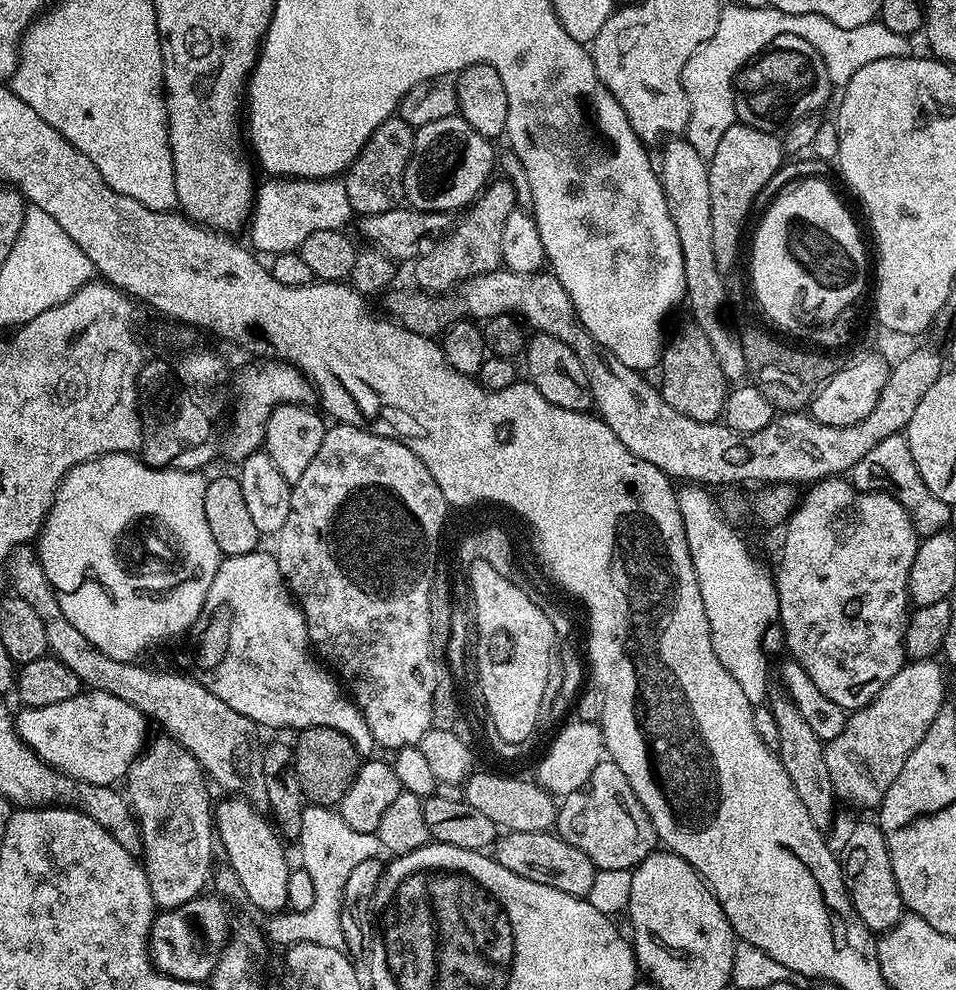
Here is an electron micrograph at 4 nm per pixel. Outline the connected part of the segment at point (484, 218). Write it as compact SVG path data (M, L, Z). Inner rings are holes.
M507 178L499 179L493 179L476 197L471 207L459 217L461 220L457 219L451 225L447 235L437 240L432 249L423 253L411 265L417 289L443 294L453 291L472 276L494 272L501 267L502 230L506 227L506 218L510 218L510 214L517 211L518 197Z

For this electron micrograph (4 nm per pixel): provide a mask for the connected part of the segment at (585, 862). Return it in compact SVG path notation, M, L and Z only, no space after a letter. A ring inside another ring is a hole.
M505 831L494 845L494 859L506 870L518 874L518 878L530 878L530 882L542 882L542 886L554 886L571 896L588 897L598 869L578 846L570 846L555 831L510 832Z

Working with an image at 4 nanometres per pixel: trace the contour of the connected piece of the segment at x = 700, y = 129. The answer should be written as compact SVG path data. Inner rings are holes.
M738 2L732 6L725 5L721 9L714 38L695 52L682 70L682 82L690 104L686 139L704 161L711 160L714 150L718 150L722 134L726 134L726 130L737 123L732 89L740 68L782 34L806 38L806 42L818 50L826 66L826 74L834 86L848 84L850 78L862 70L862 66L878 62L878 58L898 58L913 51L913 41L909 37L894 34L894 30L886 30L886 26L879 22L843 28L834 26L830 18L822 18L813 12L798 16L786 14L777 8L746 7Z

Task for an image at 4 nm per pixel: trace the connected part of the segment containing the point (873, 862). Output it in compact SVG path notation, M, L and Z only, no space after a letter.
M879 823L854 825L844 840L844 856L842 852L839 861L844 885L858 918L862 918L862 922L873 934L889 932L900 921L900 917L905 915L906 909L900 897L898 882L894 882L890 850L886 846L884 831L880 829Z

